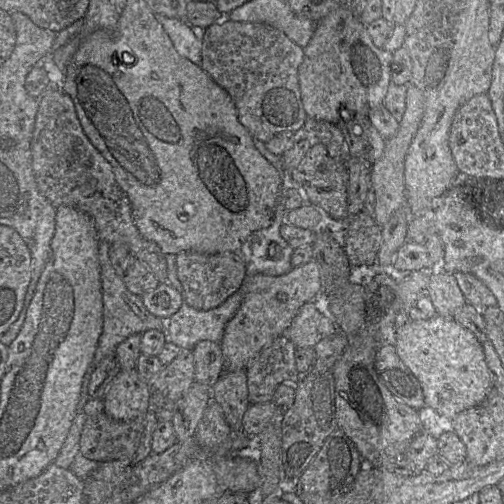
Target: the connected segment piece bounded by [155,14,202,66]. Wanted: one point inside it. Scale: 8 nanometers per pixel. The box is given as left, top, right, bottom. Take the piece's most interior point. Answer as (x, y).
(185, 42)

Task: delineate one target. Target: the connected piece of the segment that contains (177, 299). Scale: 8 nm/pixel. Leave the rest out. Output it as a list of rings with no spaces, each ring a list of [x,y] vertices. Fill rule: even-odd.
[[[168,283],[159,284],[141,297],[147,311],[163,320],[170,318],[184,302],[182,293]]]

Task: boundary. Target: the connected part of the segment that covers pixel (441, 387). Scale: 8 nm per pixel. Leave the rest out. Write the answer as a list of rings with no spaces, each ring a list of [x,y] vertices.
[[[435,311],[426,317],[412,317],[407,321],[402,321],[394,346],[403,363],[422,382],[434,404],[436,417],[448,416],[460,407],[474,402],[488,383],[488,364],[479,335],[449,313]]]

